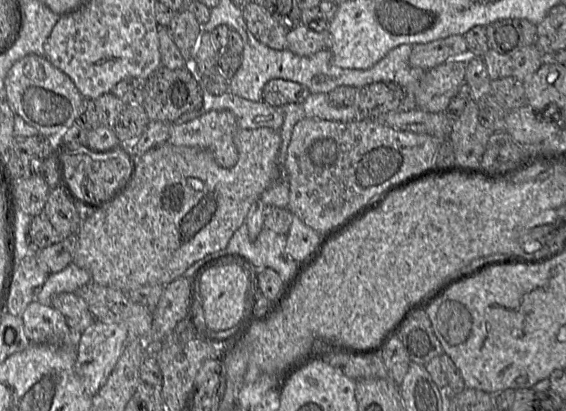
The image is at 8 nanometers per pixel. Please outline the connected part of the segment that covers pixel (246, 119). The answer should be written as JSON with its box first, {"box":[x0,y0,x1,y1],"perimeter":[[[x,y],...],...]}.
{"box":[174,90,283,130],"perimeter":[[[202,90],[202,106],[199,110],[184,113],[174,123],[182,124],[212,110],[228,110],[234,114],[240,129],[270,128],[279,130],[283,124],[281,107],[272,107],[264,101],[252,102],[230,92],[212,95]]]}

